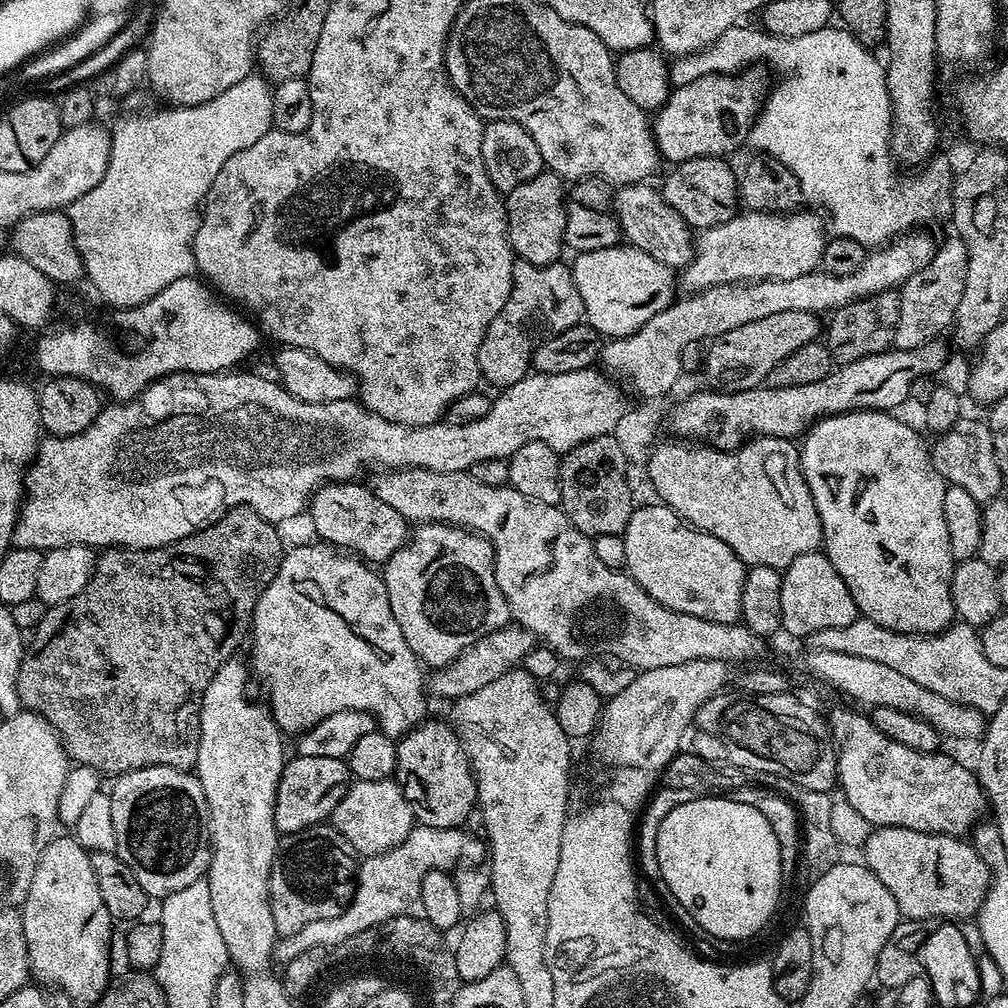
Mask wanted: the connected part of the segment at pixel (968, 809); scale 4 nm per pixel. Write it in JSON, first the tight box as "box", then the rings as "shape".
{"box":[826,708,989,838],"shape":[[[836,708],[832,713],[827,713],[826,719],[832,742],[838,749],[836,775],[839,791],[844,791],[843,799],[854,806],[868,824],[882,828],[909,828],[960,838],[971,833],[989,815],[988,798],[975,771],[960,766],[943,751],[910,750],[910,746],[902,746],[902,742],[886,738],[886,734],[882,734],[882,730],[874,726],[871,715],[864,713],[863,716],[862,713],[855,712],[860,710],[852,708]]]}

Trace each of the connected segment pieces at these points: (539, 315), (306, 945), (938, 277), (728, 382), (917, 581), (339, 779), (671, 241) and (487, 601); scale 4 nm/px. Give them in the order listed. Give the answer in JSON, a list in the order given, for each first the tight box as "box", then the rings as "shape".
[{"box":[478,259,584,390],"shape":[[[517,259],[512,265],[512,293],[502,306],[498,318],[490,322],[486,330],[486,338],[478,350],[478,366],[480,375],[485,381],[497,384],[497,389],[503,390],[514,382],[529,375],[532,355],[543,340],[549,340],[554,334],[562,330],[570,330],[570,326],[581,323],[584,315],[582,306],[582,294],[578,294],[578,286],[572,277],[571,267],[567,263],[557,262],[548,265],[532,265],[526,261]]]},{"box":[275,824,468,962],"shape":[[[425,824],[413,827],[410,835],[396,848],[382,854],[365,856],[359,861],[356,893],[342,914],[334,918],[318,918],[318,922],[302,926],[298,934],[283,937],[277,943],[275,959],[287,962],[302,950],[314,950],[333,943],[340,945],[358,934],[379,929],[380,925],[395,916],[405,915],[411,909],[408,907],[411,904],[413,907],[420,899],[422,878],[426,878],[426,874],[435,868],[455,869],[461,863],[460,855],[467,848],[468,836],[460,828],[431,828]]]},{"box":[896,234,968,350],"shape":[[[952,234],[949,240],[940,240],[934,258],[922,270],[914,273],[899,289],[900,313],[896,327],[896,348],[910,350],[953,327],[958,302],[962,302],[962,294],[966,290],[966,270],[968,269],[968,251],[960,237]]]},{"box":[702,310,822,392],"shape":[[[782,310],[782,314],[769,314],[766,318],[758,318],[755,322],[746,322],[746,326],[738,326],[726,334],[715,337],[707,345],[702,365],[702,376],[708,379],[707,387],[717,392],[741,392],[751,388],[759,388],[767,381],[770,370],[778,366],[794,350],[802,350],[802,346],[817,343],[822,336],[822,320],[815,312],[806,310]]]},{"box":[800,423,956,636],"shape":[[[816,423],[813,424],[802,440],[800,469],[804,471],[804,477],[810,486],[810,494],[814,498],[814,506],[818,510],[822,522],[822,534],[824,535],[822,551],[825,556],[830,558],[834,570],[838,570],[838,574],[842,574],[842,582],[846,582],[846,590],[850,590],[850,598],[854,598],[857,613],[863,619],[878,622],[878,626],[882,626],[886,630],[905,632],[915,636],[933,636],[952,627],[956,616],[950,594],[954,567],[950,550],[950,530],[946,530],[946,514],[942,514],[942,502],[946,502],[946,485],[932,464],[896,464],[896,468],[912,468],[912,472],[916,472],[916,480],[912,480],[912,484],[916,484],[916,488],[896,488],[896,484],[892,484],[892,488],[880,488],[880,484],[876,484],[876,488],[864,488],[864,480],[832,480],[832,476],[828,476],[828,472],[836,472],[836,464],[820,464],[820,427]]]},{"box":[274,754,354,834],"shape":[[[299,754],[293,757],[284,765],[274,802],[274,822],[280,834],[301,832],[325,823],[331,817],[334,806],[342,802],[349,786],[354,783],[347,759],[306,757]]]},{"box":[614,183,694,270],"shape":[[[651,183],[626,184],[617,187],[614,192],[614,215],[623,239],[638,250],[646,250],[650,258],[658,258],[665,266],[673,270],[682,270],[692,261],[694,251],[694,232],[688,223],[666,202],[659,187],[651,188]]]},{"box":[382,525,512,669],"shape":[[[419,525],[383,565],[382,575],[402,638],[429,669],[447,668],[471,644],[494,630],[507,628],[512,620],[512,611],[498,586],[492,543],[467,528]]]}]

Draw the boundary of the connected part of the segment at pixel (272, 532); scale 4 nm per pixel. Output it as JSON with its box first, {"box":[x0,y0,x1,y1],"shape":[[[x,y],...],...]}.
{"box":[17,508,286,774],"shape":[[[233,508],[225,512],[217,524],[211,524],[209,528],[203,528],[201,532],[168,544],[165,548],[133,551],[132,564],[118,569],[113,576],[108,576],[105,580],[93,579],[92,583],[82,590],[82,594],[70,598],[64,604],[51,605],[34,629],[36,649],[33,652],[31,649],[21,662],[20,673],[17,676],[17,694],[20,695],[21,705],[27,711],[43,716],[56,729],[65,750],[76,764],[85,764],[101,774],[133,772],[150,766],[195,769],[200,745],[200,707],[206,694],[206,686],[210,686],[210,678],[214,678],[217,670],[237,655],[236,647],[243,640],[245,643],[252,627],[252,615],[258,598],[268,590],[270,582],[275,580],[278,574],[286,544],[280,541],[280,536],[276,532],[279,532],[277,525],[262,518],[252,508]]]}

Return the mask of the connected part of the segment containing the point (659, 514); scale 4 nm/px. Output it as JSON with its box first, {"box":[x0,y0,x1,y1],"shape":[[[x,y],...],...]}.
{"box":[623,502,746,624],"shape":[[[651,502],[652,504],[644,504],[633,507],[630,514],[630,522],[626,526],[623,537],[626,542],[626,562],[624,568],[634,582],[638,582],[638,586],[642,586],[642,590],[646,590],[646,594],[650,594],[650,598],[654,598],[654,602],[658,602],[662,606],[666,606],[675,612],[682,614],[694,614],[694,618],[706,618],[706,622],[722,622],[723,624],[735,624],[740,620],[740,607],[742,606],[742,586],[744,585],[744,574],[746,566],[738,558],[738,554],[734,554],[734,550],[730,550],[730,546],[726,546],[726,542],[722,542],[718,538],[714,538],[710,534],[700,531],[699,528],[693,528],[687,520],[683,520],[679,514],[672,508],[667,508],[665,504],[659,502]]]}

